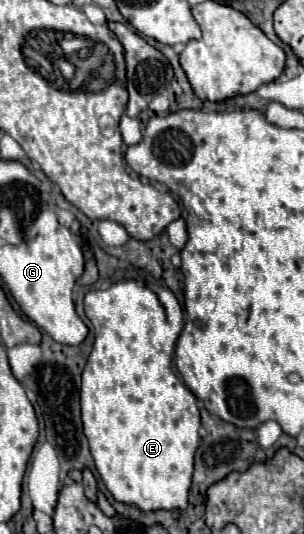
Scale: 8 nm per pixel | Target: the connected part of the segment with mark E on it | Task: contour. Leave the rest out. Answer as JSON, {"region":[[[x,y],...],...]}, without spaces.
{"region":[[[134,279],[128,281],[120,281],[110,285],[104,291],[88,291],[84,297],[84,311],[86,317],[92,321],[94,325],[94,349],[88,357],[88,363],[84,367],[82,373],[82,391],[80,391],[80,405],[82,405],[82,423],[84,423],[84,435],[88,437],[90,443],[90,451],[96,463],[96,469],[100,473],[100,479],[104,481],[106,489],[112,493],[112,497],[116,501],[122,503],[130,503],[140,507],[142,511],[156,511],[156,509],[186,509],[188,505],[188,493],[190,493],[190,485],[192,485],[192,471],[194,471],[194,455],[196,449],[200,445],[200,409],[196,403],[196,395],[184,385],[184,381],[174,373],[172,369],[172,355],[174,355],[174,347],[176,347],[176,339],[184,327],[184,313],[182,307],[178,303],[178,299],[174,297],[174,293],[170,289],[164,287],[164,305],[162,305],[162,293],[158,295],[154,289],[148,287]]]}

